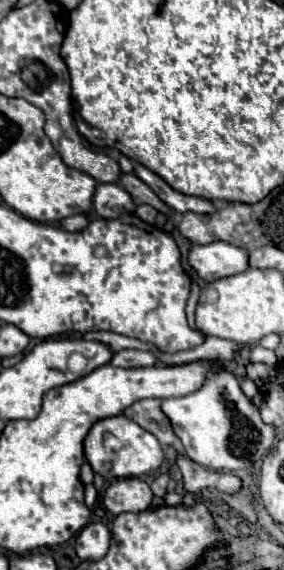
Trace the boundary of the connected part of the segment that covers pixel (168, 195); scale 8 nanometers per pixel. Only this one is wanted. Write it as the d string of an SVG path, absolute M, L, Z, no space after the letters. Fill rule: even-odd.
M142 164L134 166L134 174L140 180L144 180L144 184L148 184L152 188L152 192L156 192L156 196L176 212L198 212L198 214L214 212L214 206L210 204L210 200L204 200L198 196L186 196L186 194L172 190L158 174L144 168Z

